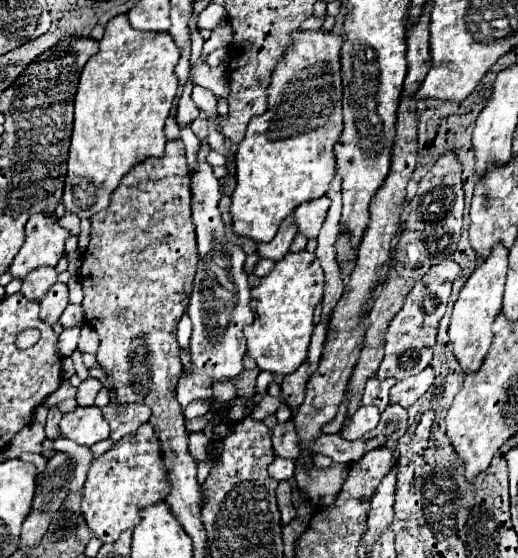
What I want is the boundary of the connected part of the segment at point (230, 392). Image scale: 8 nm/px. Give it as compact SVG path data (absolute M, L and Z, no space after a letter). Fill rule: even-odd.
M218 382L218 384L212 384L212 392L214 392L214 398L218 402L230 402L234 396L236 396L236 388L228 382Z

